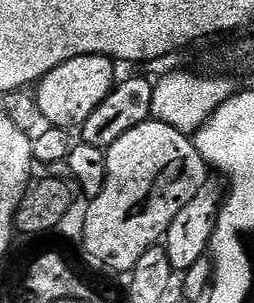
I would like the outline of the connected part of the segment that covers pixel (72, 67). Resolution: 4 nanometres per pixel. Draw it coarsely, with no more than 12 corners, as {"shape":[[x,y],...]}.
{"shape":[[79,55],[35,88],[49,128],[79,129],[118,82],[106,55]]}

